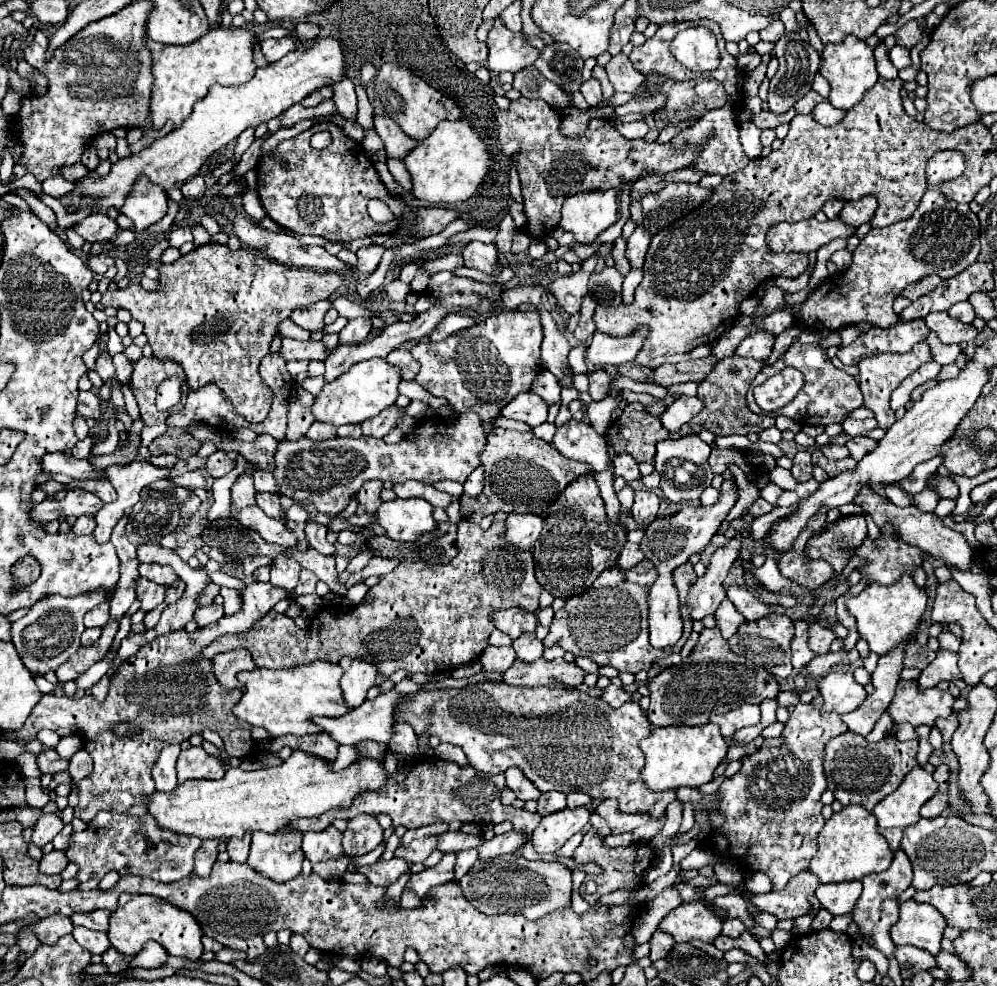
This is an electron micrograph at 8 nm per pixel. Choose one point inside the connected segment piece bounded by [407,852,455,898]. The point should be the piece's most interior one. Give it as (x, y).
(442, 873)

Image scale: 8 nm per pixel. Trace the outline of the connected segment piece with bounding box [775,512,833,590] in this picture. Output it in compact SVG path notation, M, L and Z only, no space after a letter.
M819 512L819 516L813 516L811 524L807 524L807 528L803 528L803 532L799 532L799 538L795 540L793 548L789 548L787 552L775 552L779 572L785 578L789 578L795 584L809 588L809 590L823 586L833 574L829 564L825 564L823 560L811 560L811 562L804 560L805 542L815 532L819 532L819 528L823 528L823 524L827 524L825 518L827 518L827 512Z

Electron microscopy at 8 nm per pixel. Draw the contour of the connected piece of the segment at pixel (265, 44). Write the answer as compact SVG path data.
M281 38L281 40L263 40L261 42L261 50L265 54L265 58L269 62L275 62L279 58L283 58L285 54L289 54L291 50L297 50L299 42L293 38Z

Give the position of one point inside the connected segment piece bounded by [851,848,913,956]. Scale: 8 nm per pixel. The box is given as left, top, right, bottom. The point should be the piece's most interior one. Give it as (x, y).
(876, 910)

